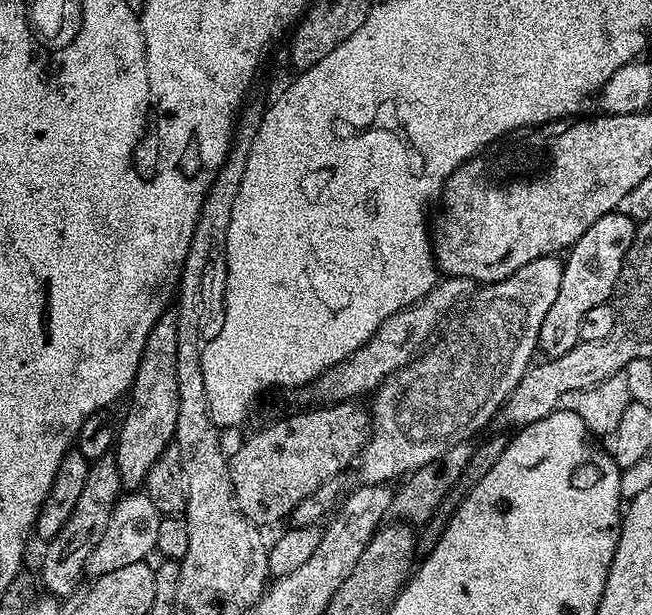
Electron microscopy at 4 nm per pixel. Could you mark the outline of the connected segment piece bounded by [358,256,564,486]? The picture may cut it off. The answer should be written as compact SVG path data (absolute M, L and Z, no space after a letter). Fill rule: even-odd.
M543 256L504 280L477 287L476 293L473 291L448 313L442 331L419 359L384 379L371 397L370 435L358 457L360 476L364 479L361 481L365 485L384 486L392 482L388 480L399 481L440 459L446 450L471 441L475 432L482 431L491 422L492 415L503 409L518 382L527 374L533 363L532 355L537 355L542 318L546 318L550 306L554 306L554 298L558 298L563 274L564 264L556 256Z

